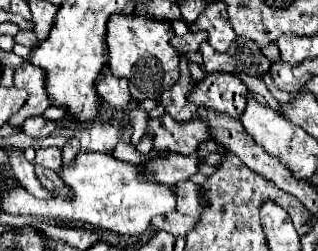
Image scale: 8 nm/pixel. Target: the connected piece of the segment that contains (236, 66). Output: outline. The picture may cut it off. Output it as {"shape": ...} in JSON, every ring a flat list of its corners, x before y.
{"shape":[[237,37,227,53,215,53,215,49,211,49,211,45,205,41,201,45,201,53,205,71,225,71,235,75,249,73,255,77,263,77,271,67,271,61,261,53,261,47,255,45,255,41,243,37]]}

